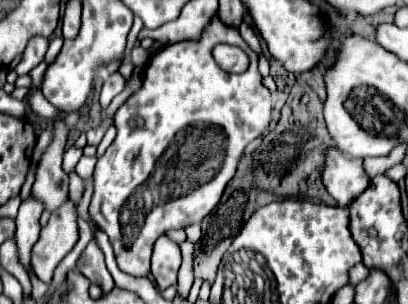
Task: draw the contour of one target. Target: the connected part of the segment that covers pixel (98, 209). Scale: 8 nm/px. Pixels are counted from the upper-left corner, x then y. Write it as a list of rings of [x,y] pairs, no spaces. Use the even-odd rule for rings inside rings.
[[[216,16],[198,42],[168,44],[152,54],[142,88],[134,92],[114,114],[118,134],[108,150],[98,158],[94,170],[90,216],[108,234],[120,270],[132,276],[148,276],[152,246],[158,236],[172,228],[186,228],[190,224],[202,222],[216,208],[226,184],[236,174],[244,148],[262,136],[262,132],[268,128],[270,112],[270,90],[262,86],[256,54],[242,40],[238,30],[222,26]],[[216,44],[232,44],[242,48],[250,58],[250,68],[244,74],[230,74],[222,70],[212,58],[212,48]],[[138,154],[148,154],[152,164],[136,164]]]

